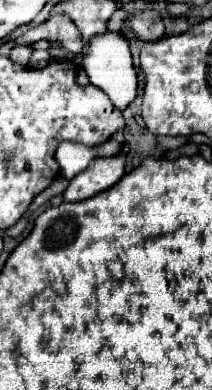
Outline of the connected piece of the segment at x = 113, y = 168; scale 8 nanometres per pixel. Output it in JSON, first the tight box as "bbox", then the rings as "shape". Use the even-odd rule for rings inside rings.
{"bbox":[63,145,129,201],"shape":[[[123,145],[123,151],[119,155],[107,157],[107,159],[95,159],[91,165],[73,177],[69,181],[69,187],[65,189],[63,197],[65,201],[83,201],[91,195],[97,195],[109,187],[113,187],[123,175],[125,175],[125,155],[129,153],[129,145]]]}

